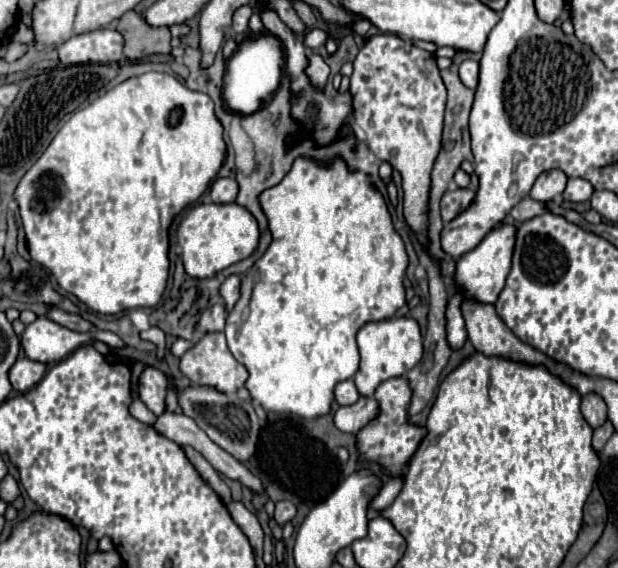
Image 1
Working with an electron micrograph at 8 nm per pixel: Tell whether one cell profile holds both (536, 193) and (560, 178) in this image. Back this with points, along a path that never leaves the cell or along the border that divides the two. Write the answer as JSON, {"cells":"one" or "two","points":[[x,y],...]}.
{"cells":"one","points":[[540,193]]}

